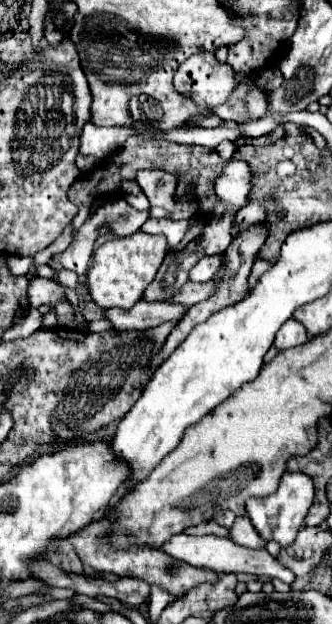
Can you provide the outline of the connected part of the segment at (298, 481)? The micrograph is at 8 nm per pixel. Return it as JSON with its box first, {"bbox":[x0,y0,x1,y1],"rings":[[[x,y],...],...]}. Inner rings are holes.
{"bbox":[247,473,313,549],"rings":[[[283,473],[279,489],[269,495],[269,497],[251,497],[247,501],[247,515],[257,529],[257,533],[265,539],[271,541],[275,539],[283,549],[291,545],[297,537],[297,531],[303,525],[303,519],[313,505],[313,481],[305,473]]]}

